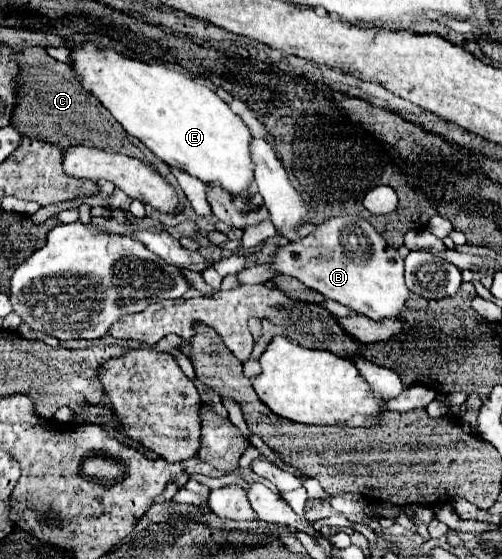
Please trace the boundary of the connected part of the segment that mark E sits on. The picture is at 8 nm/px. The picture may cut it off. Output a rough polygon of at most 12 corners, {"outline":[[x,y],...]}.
{"outline":[[92,43],[84,87],[166,165],[232,197],[248,125],[212,89]]}

